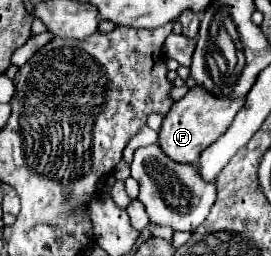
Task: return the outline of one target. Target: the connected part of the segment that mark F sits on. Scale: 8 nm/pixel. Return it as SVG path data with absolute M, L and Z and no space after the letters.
M201 87L189 89L187 95L173 103L169 113L163 117L163 125L159 129L159 147L177 163L197 163L197 155L229 129L243 103L243 99L217 99L207 91L201 91Z

